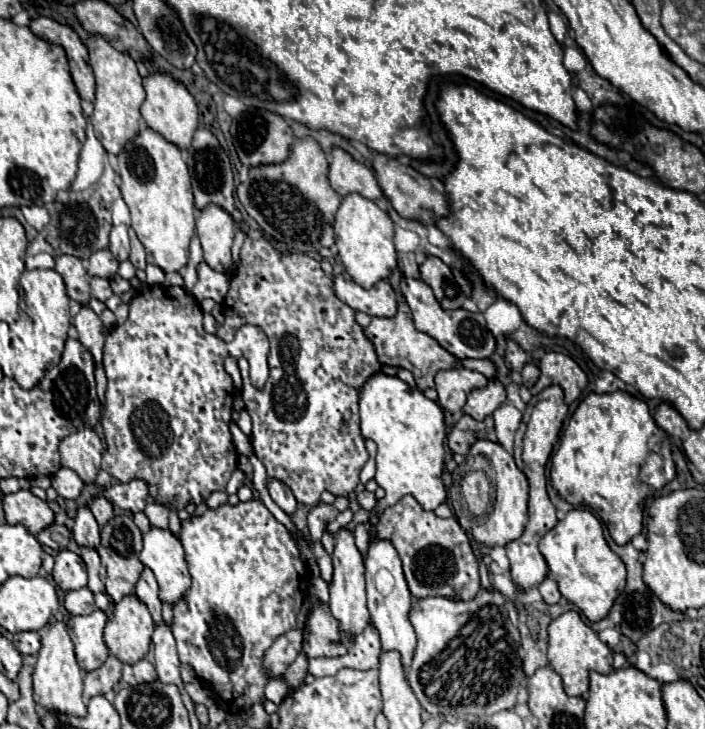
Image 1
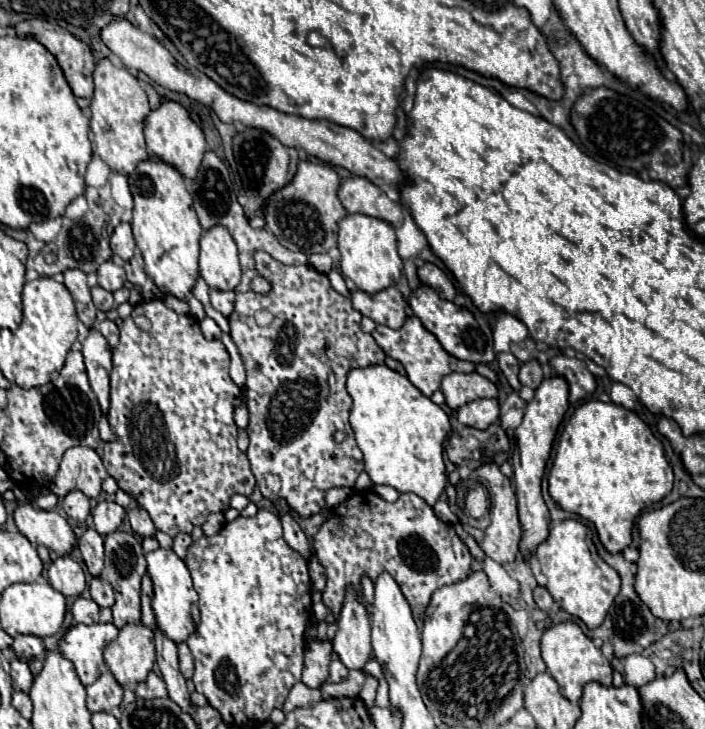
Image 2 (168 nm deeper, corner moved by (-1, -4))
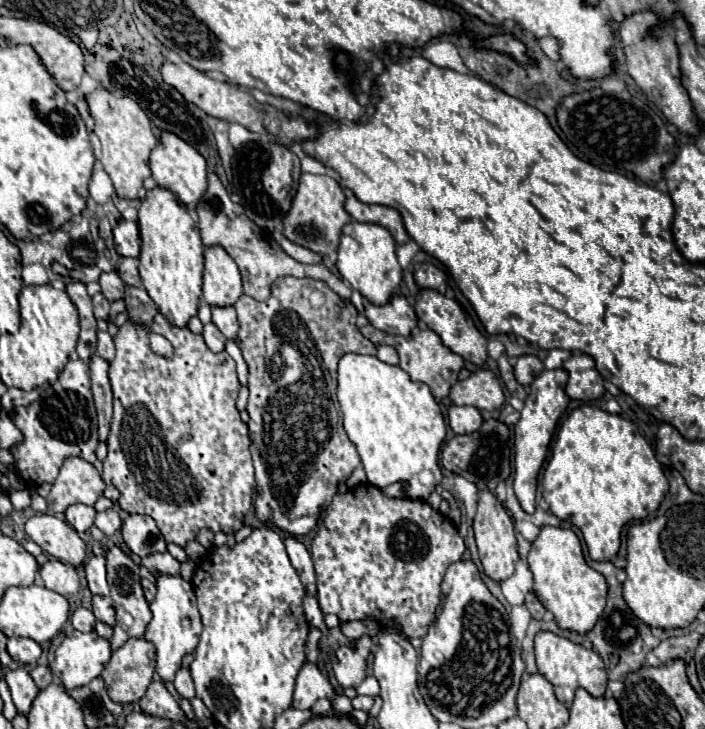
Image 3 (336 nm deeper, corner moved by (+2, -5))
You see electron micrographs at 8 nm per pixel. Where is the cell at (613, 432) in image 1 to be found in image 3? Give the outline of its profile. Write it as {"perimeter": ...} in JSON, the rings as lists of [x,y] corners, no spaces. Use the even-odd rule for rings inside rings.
{"perimeter":[[[582,405],[574,409],[562,423],[552,447],[552,457],[544,469],[542,487],[544,487],[544,499],[550,505],[550,511],[558,519],[566,519],[576,527],[580,527],[580,531],[584,533],[584,541],[588,545],[590,557],[594,561],[610,561],[612,557],[616,557],[620,549],[622,527],[632,519],[644,519],[648,517],[648,513],[656,511],[668,491],[668,479],[650,443],[634,431],[636,427],[632,421],[620,415],[610,415],[592,405]]]}

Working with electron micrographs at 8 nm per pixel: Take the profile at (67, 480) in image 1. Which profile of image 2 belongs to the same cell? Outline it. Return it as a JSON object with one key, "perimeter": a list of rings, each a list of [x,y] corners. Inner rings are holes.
{"perimeter":[[[77,490],[69,492],[69,494],[61,500],[61,506],[63,506],[63,510],[67,512],[67,516],[73,518],[73,520],[77,520],[77,522],[85,522],[85,518],[87,518],[89,512],[91,512],[91,502],[89,502],[89,498],[87,498],[83,492],[77,492]]]}

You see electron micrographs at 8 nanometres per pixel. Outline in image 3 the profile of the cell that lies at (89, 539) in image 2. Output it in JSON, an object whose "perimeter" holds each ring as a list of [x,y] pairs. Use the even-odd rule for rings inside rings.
{"perimeter":[[[90,557],[84,565],[88,587],[94,595],[108,595],[108,583],[106,583],[106,569],[104,569],[104,557]]]}

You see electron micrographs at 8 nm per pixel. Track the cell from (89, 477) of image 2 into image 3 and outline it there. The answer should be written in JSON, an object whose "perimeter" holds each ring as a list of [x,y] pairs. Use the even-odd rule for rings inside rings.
{"perimeter":[[[68,457],[46,501],[54,513],[64,513],[72,503],[94,505],[102,497],[104,489],[106,485],[92,463],[80,457]]]}

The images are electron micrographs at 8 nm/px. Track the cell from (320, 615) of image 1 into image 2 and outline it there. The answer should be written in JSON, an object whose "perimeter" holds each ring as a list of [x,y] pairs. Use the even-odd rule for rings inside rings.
{"perimeter":[[[311,640],[305,648],[305,666],[303,666],[303,684],[309,688],[321,688],[329,678],[329,664],[331,664],[331,642]]]}

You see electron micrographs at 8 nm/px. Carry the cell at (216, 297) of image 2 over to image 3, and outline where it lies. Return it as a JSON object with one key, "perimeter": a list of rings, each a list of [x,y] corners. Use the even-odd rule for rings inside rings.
{"perimeter":[[[228,305],[228,307],[212,307],[212,323],[224,333],[224,337],[236,339],[238,319],[236,319],[236,309],[232,305]]]}

